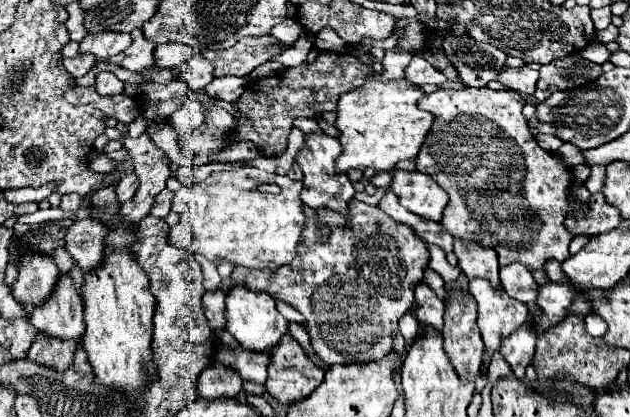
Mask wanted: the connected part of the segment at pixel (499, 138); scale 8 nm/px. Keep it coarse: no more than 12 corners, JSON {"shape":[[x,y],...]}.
{"shape":[[438,89],[418,169],[500,267],[566,261],[572,169],[526,99]]}

